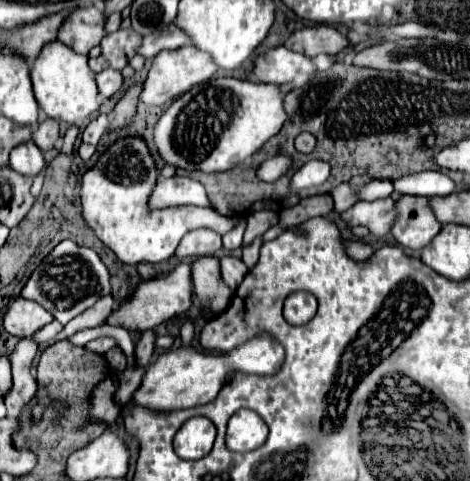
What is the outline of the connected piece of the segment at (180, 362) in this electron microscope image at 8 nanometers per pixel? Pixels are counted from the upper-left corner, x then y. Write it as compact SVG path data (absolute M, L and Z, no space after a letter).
M187 319L183 324L180 337L182 345L179 349L159 355L157 361L147 367L141 387L133 393L133 403L145 405L153 411L173 411L205 405L215 399L223 383L235 373L241 371L245 375L275 375L281 371L285 361L285 347L269 333L259 333L227 353L195 349L191 345L194 339L194 323L191 319Z

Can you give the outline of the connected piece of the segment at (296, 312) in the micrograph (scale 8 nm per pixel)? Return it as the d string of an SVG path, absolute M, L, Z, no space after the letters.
M293 291L285 299L283 315L293 325L307 323L315 315L315 311L317 311L317 299L309 291Z

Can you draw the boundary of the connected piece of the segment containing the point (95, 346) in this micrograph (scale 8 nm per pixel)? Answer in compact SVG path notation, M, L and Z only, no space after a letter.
M101 337L90 341L85 347L94 353L105 354L113 347L117 347L117 341L113 337Z

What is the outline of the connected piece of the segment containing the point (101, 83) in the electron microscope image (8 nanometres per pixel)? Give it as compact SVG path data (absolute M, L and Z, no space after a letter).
M105 69L101 73L95 75L95 81L97 81L97 87L99 87L99 93L103 97L111 97L115 91L119 91L121 87L121 73L119 71L113 71L113 69Z

